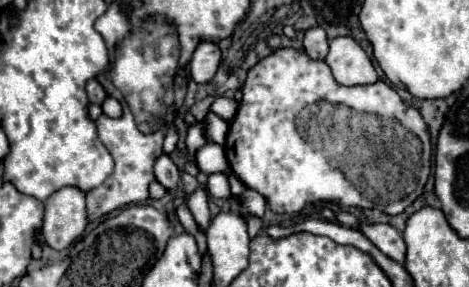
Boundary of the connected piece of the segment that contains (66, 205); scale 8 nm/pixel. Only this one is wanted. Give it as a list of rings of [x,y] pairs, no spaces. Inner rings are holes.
[[[62,187],[44,201],[42,237],[52,249],[66,249],[86,225],[84,193],[78,187]]]

